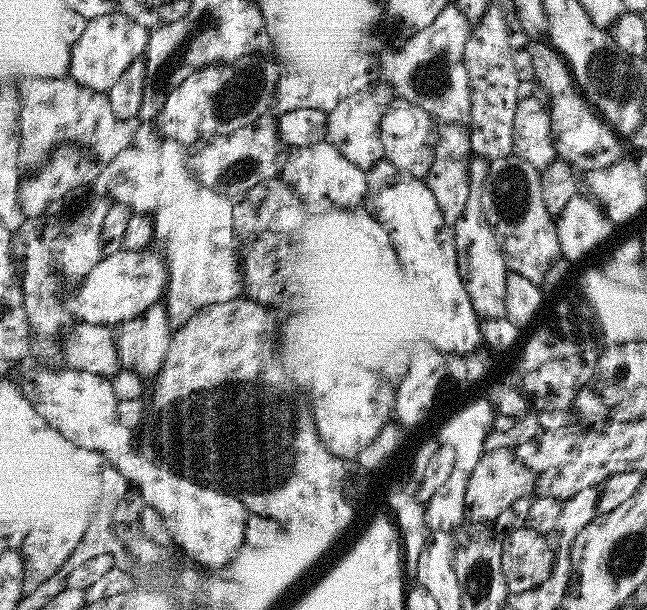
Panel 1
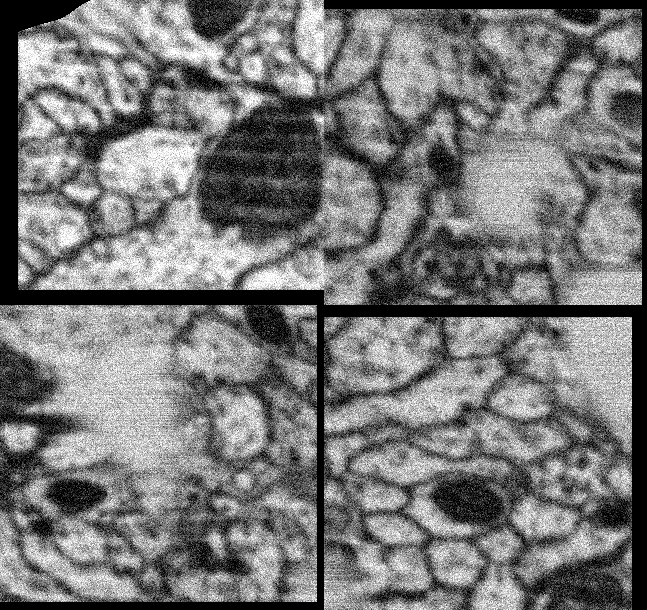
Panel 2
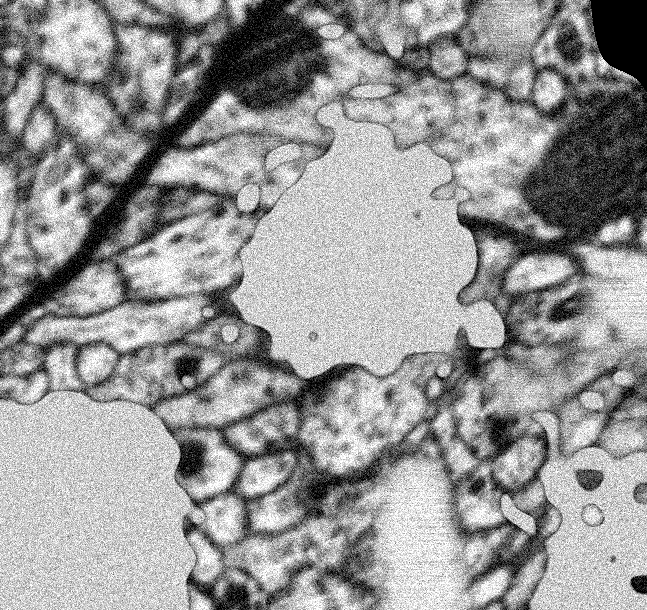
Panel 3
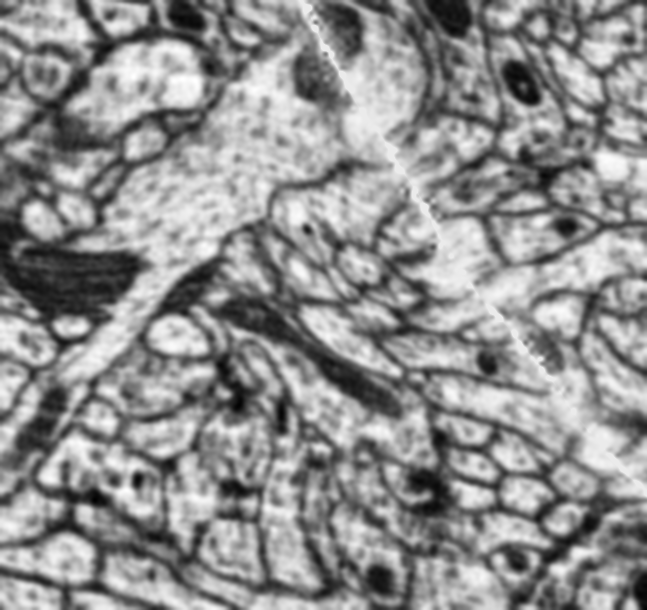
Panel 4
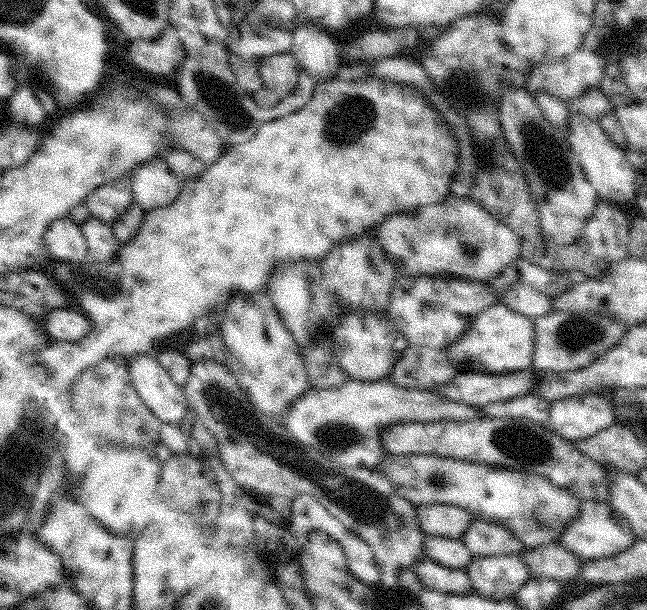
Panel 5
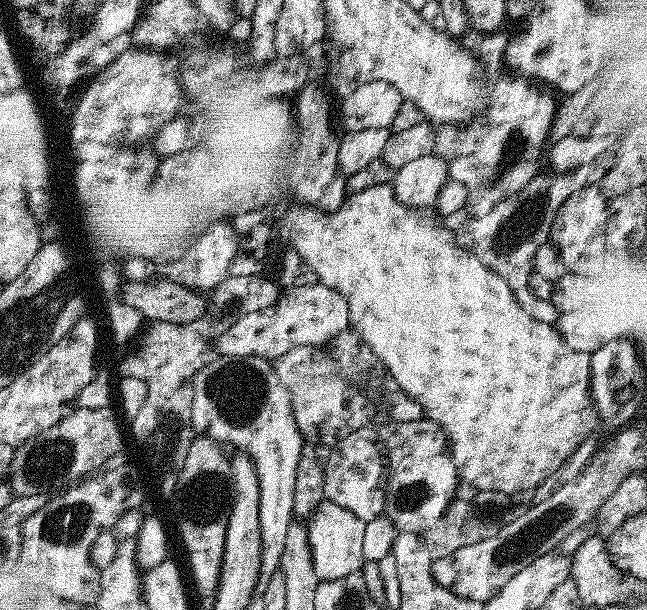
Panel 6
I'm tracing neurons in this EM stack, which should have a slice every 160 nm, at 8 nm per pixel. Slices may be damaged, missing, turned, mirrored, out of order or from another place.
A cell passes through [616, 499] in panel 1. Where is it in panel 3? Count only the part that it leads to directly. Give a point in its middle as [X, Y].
[516, 466]

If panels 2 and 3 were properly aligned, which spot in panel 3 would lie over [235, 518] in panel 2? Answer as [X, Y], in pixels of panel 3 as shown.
[448, 416]

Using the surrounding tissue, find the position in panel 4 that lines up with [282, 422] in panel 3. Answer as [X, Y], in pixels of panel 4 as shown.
[425, 413]

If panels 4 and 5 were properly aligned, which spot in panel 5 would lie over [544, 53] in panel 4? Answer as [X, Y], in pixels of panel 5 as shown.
[576, 141]

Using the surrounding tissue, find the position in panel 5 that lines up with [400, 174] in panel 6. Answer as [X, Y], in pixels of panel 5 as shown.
[149, 214]

